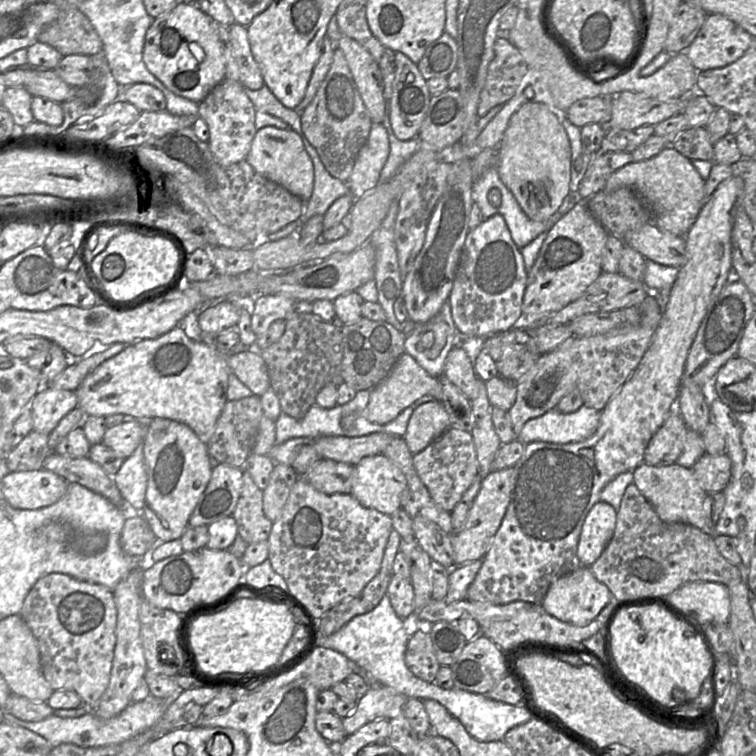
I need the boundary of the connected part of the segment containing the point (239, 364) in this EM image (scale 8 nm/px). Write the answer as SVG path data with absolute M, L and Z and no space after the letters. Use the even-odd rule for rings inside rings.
M181 326L155 339L143 339L127 345L123 351L101 363L90 372L75 390L78 407L85 416L106 417L123 414L142 422L165 418L189 426L205 443L215 430L217 420L226 404L229 374L234 373L254 395L262 396L271 386L267 365L255 348L222 356L202 342L190 339Z

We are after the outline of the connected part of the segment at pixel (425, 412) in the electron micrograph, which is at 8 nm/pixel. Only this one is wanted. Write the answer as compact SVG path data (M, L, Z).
M437 400L425 402L411 414L403 438L414 455L425 449L450 426L449 416L441 402Z

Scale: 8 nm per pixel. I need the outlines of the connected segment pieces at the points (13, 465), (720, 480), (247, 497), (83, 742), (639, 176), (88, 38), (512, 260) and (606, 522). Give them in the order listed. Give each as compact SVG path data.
M32 430L15 448L7 452L6 463L10 472L31 471L43 468L43 462L51 453L48 446L48 435Z
M725 453L712 456L702 455L691 468L702 489L707 493L723 491L731 478L731 459Z
M243 470L243 487L232 514L238 526L238 535L248 544L268 541L273 522L263 511L263 491L251 475Z
M148 696L143 701L131 702L120 714L110 719L98 717L94 711L88 711L82 716L62 718L50 715L47 718L29 722L21 720L4 711L4 721L29 729L44 737L52 748L62 743L71 743L80 747L100 747L124 742L153 727L163 716L169 705L169 700Z
M672 146L665 147L649 160L629 163L616 170L606 181L604 192L613 192L622 187L630 187L653 212L654 224L661 230L685 237L695 223L707 199L705 181L690 159Z
M76 7L64 9L58 19L40 33L37 41L54 47L62 56L71 54L92 56L103 49L102 40L89 18Z
M501 214L484 219L476 228L469 230L456 269L453 286L448 301L451 315L457 331L464 338L474 341L509 330L520 322L522 316L522 300L527 281L527 271L524 266L520 249L512 240L510 231Z
M598 501L588 512L577 545L582 566L590 567L613 537L617 511L607 502Z

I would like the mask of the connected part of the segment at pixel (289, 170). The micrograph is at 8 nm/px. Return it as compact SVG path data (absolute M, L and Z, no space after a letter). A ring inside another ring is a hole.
M266 126L257 130L247 162L263 177L283 186L290 193L307 202L313 192L314 168L303 141L292 129L279 129Z

